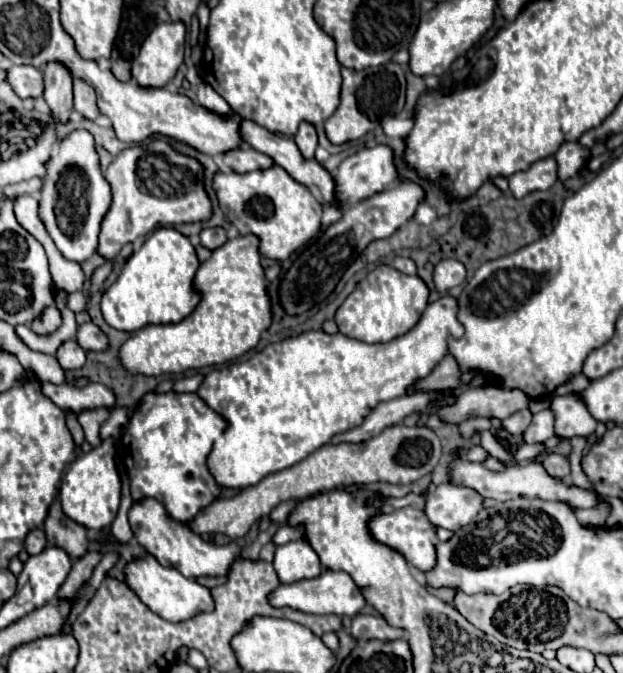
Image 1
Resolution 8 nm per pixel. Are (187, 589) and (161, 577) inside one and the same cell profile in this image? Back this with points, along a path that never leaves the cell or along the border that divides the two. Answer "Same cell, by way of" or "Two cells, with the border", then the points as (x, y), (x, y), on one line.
Same cell, by way of (183, 583)

